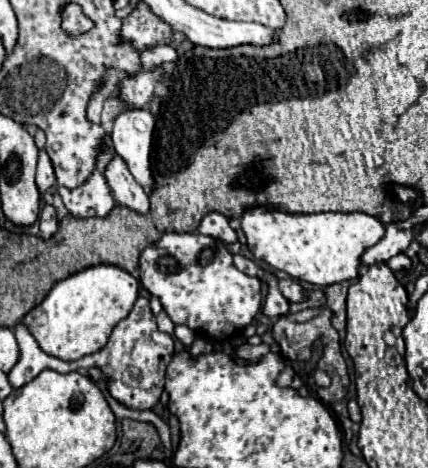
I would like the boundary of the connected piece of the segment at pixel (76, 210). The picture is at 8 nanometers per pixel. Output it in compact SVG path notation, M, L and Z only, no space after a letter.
M102 153L96 163L96 171L86 181L86 185L80 185L76 189L58 187L58 193L66 205L66 209L74 217L104 217L108 211L116 205L116 201L110 195L110 189L104 179L104 167L112 159L114 153Z

